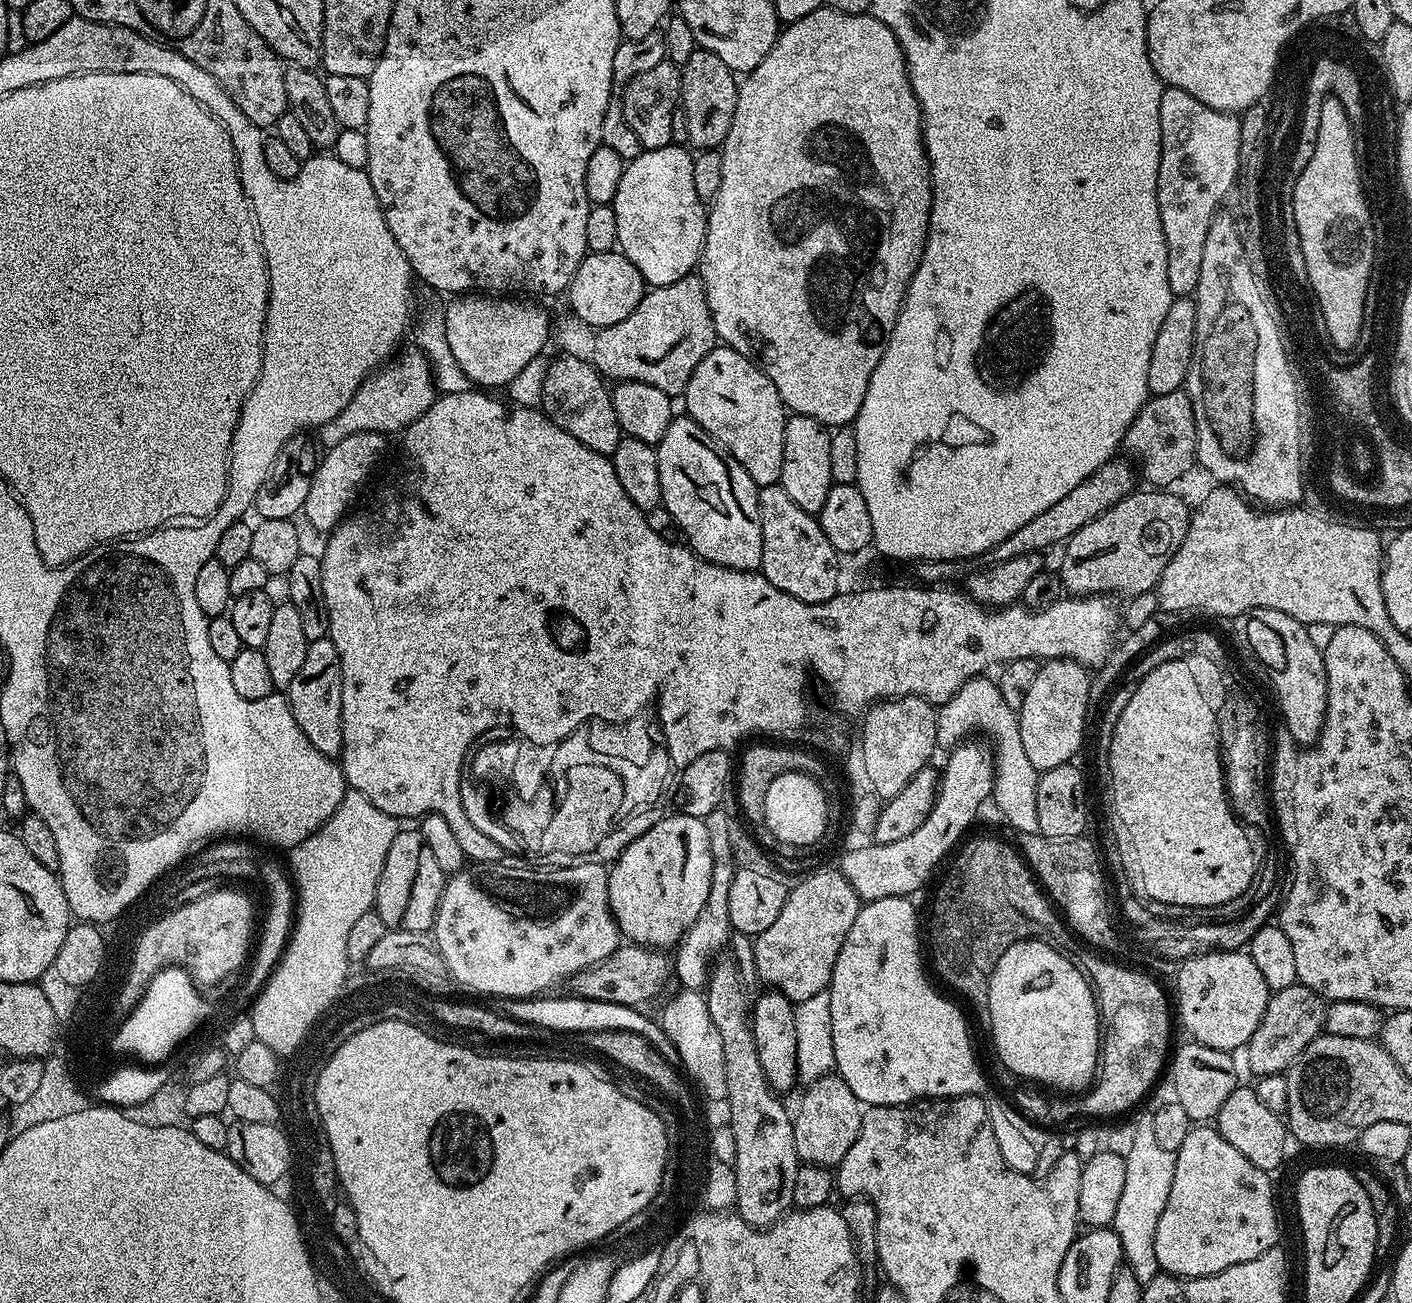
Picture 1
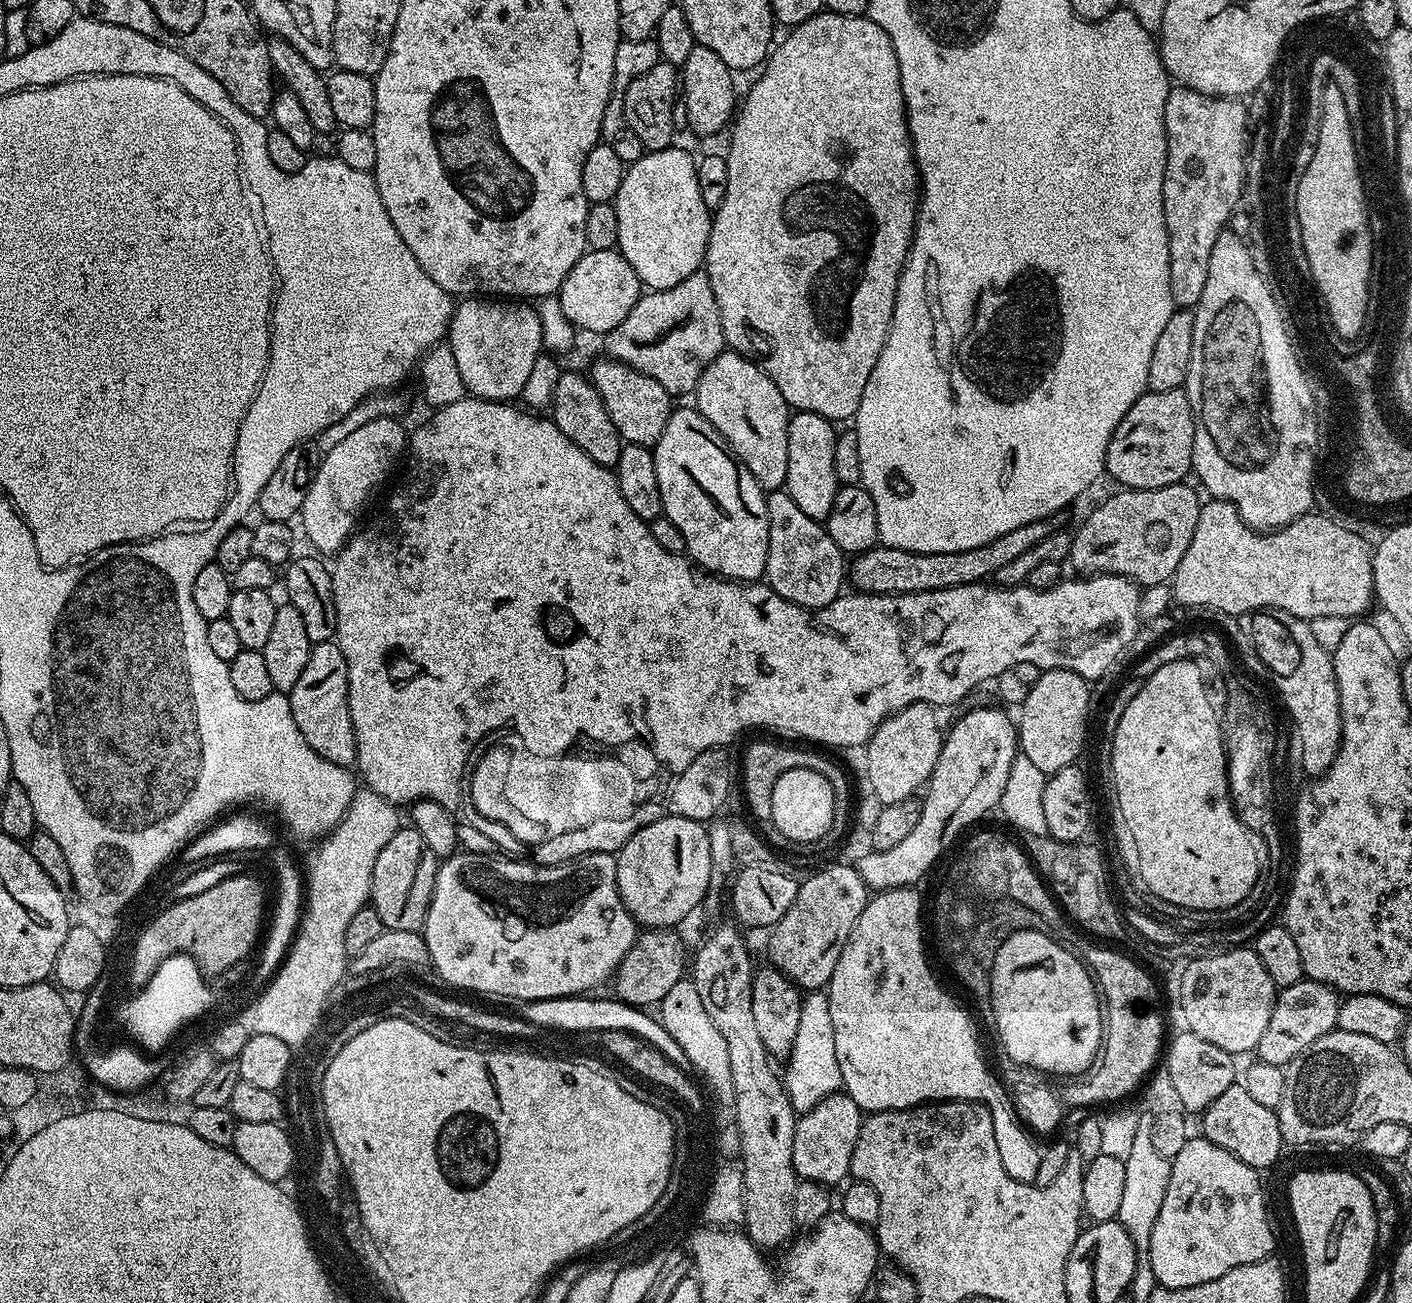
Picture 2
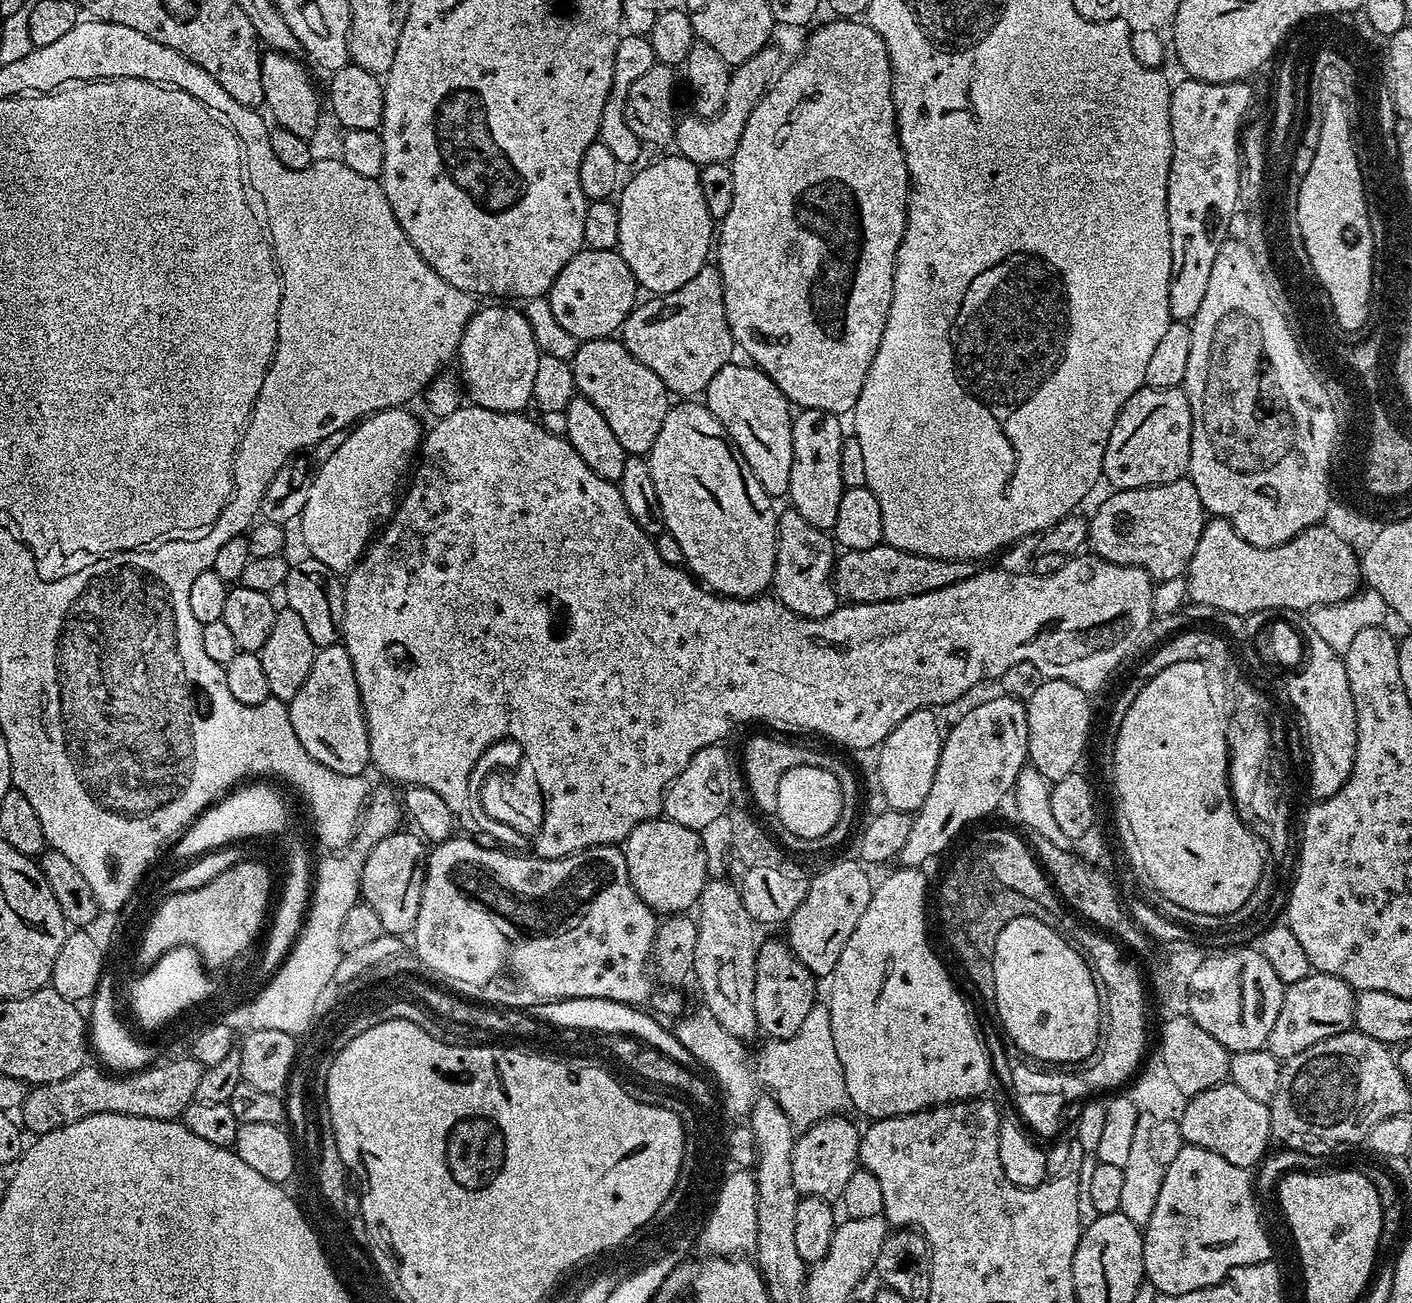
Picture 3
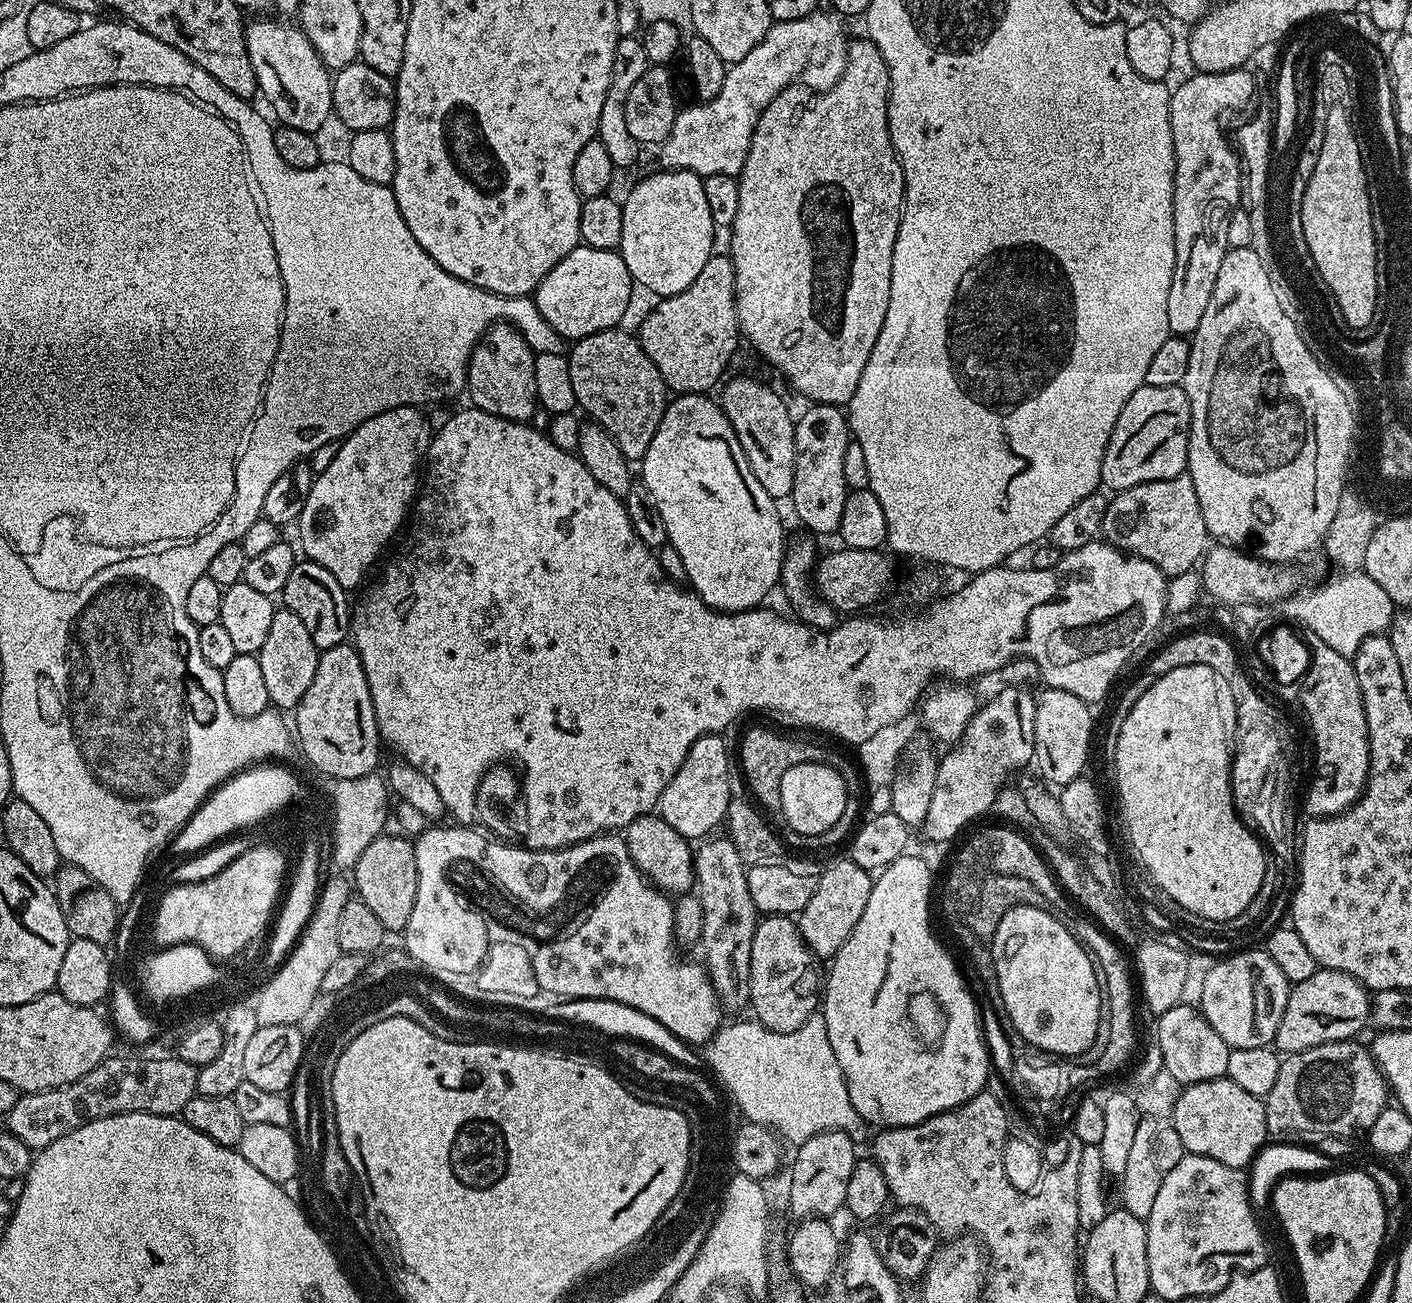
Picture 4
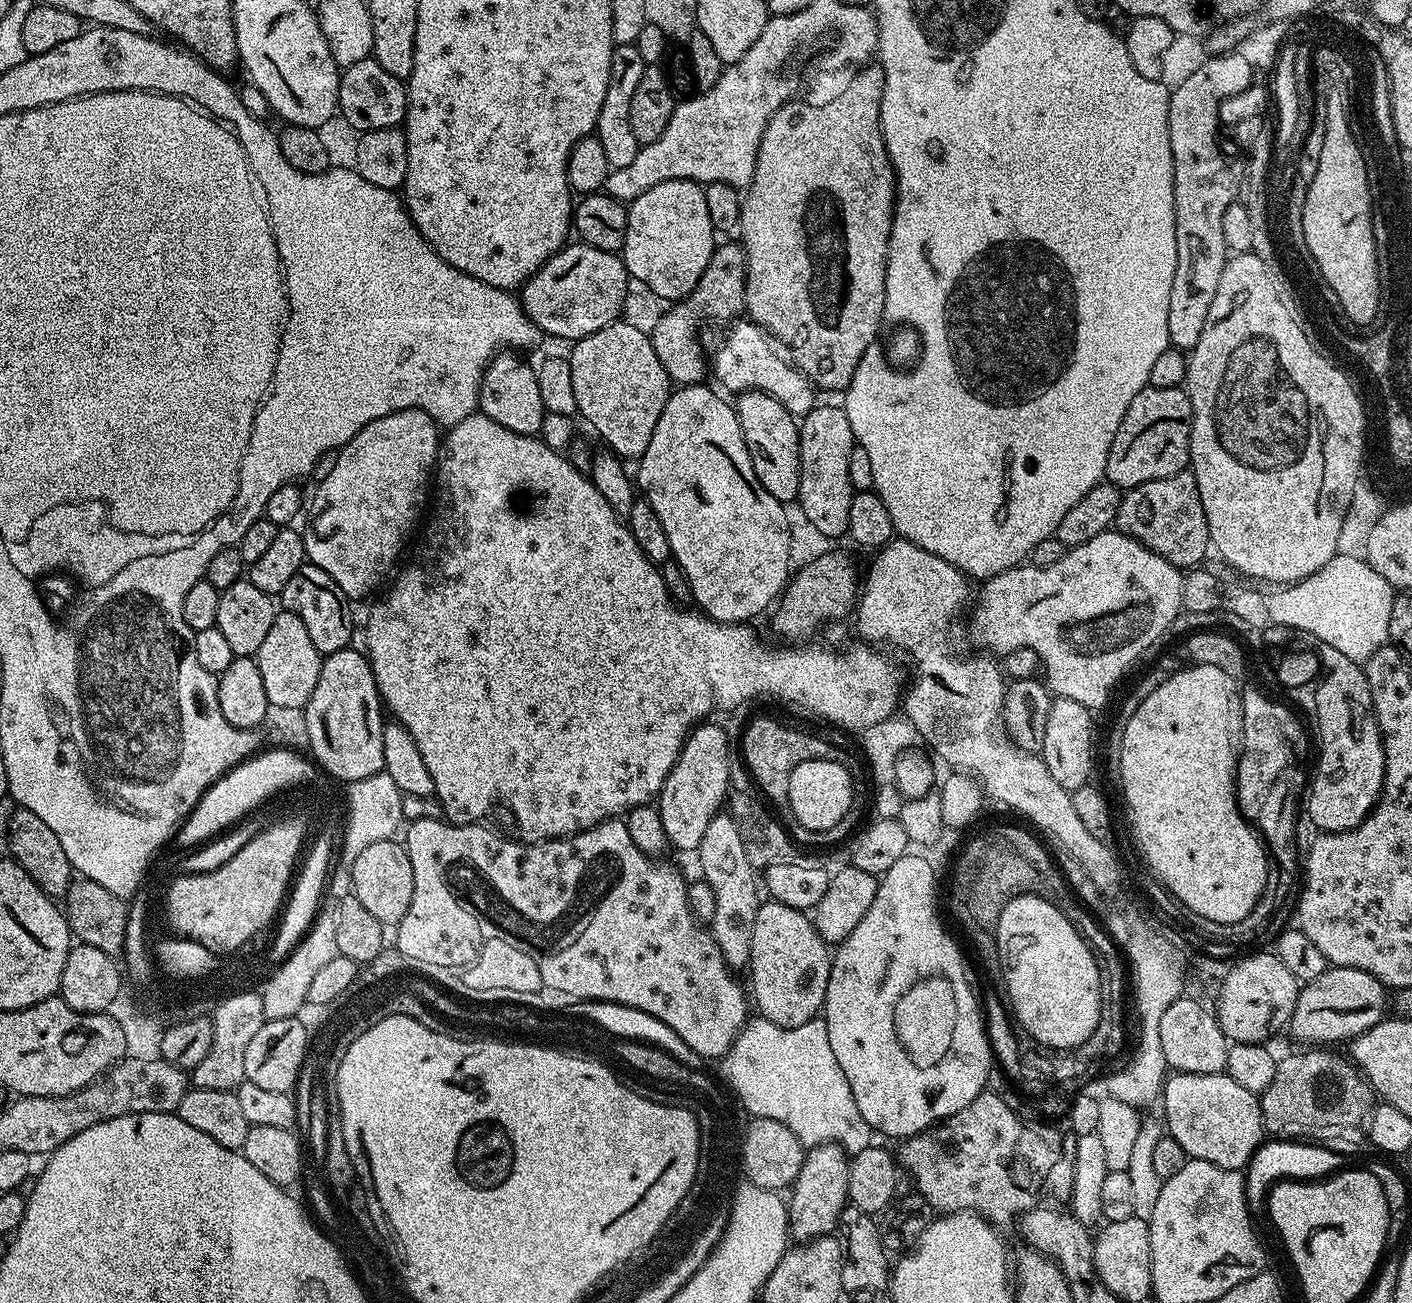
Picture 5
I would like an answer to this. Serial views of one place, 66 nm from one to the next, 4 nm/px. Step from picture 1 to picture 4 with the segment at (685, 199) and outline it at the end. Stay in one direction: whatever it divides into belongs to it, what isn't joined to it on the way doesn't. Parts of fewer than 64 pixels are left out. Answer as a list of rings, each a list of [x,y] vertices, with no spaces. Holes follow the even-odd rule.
[[[655,170],[645,180],[640,180],[628,192],[628,197],[622,200],[622,242],[619,246],[621,258],[626,262],[626,270],[630,270],[633,281],[640,284],[648,292],[653,292],[656,298],[673,296],[702,271],[702,266],[714,255],[712,243],[718,236],[714,226],[714,218],[710,218],[710,205],[706,203],[704,181],[698,174],[686,170]]]

